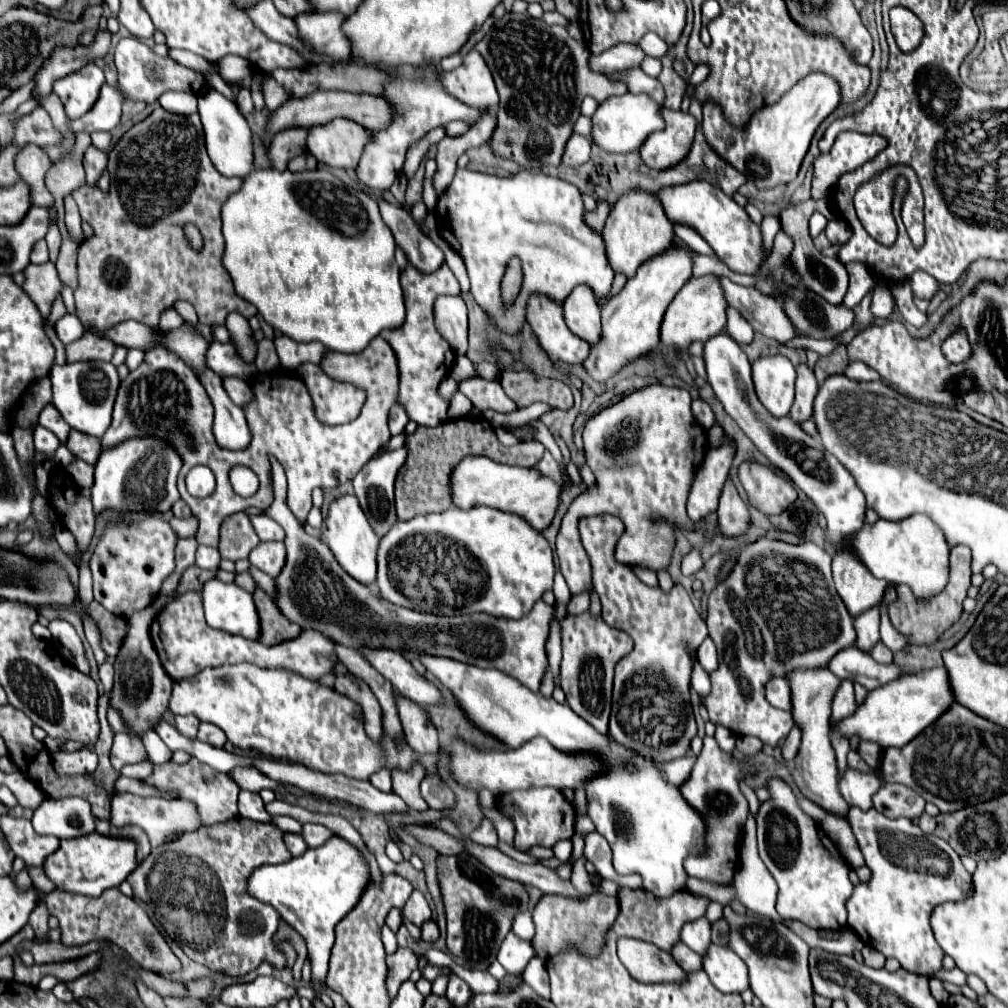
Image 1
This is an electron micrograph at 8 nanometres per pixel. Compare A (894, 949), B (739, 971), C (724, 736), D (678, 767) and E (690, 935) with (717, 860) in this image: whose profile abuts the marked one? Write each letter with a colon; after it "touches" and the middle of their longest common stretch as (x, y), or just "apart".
A: apart
B: apart
C: touches (720, 747)
D: touches (690, 772)
E: apart

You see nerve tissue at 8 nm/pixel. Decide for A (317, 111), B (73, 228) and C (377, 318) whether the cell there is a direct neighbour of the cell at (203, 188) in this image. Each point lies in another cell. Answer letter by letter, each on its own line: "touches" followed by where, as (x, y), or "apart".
A: apart
B: touches (77, 207)
C: touches (225, 268)

